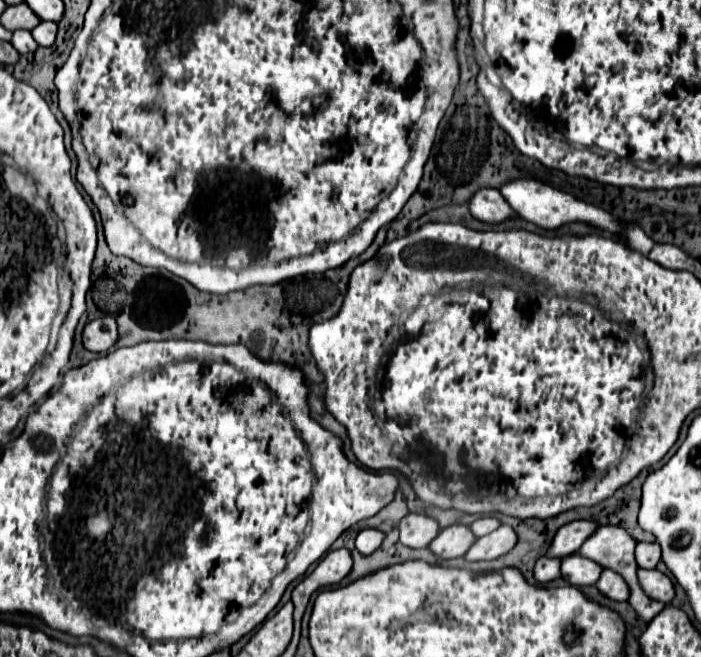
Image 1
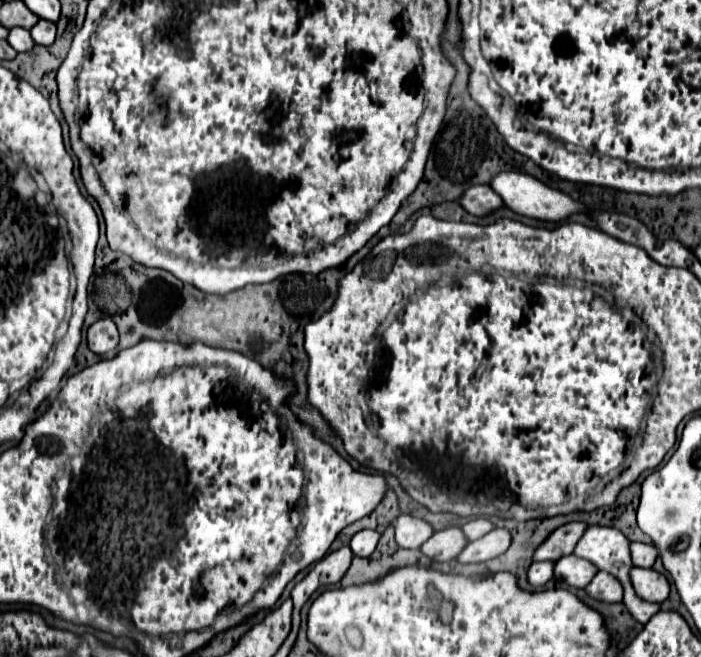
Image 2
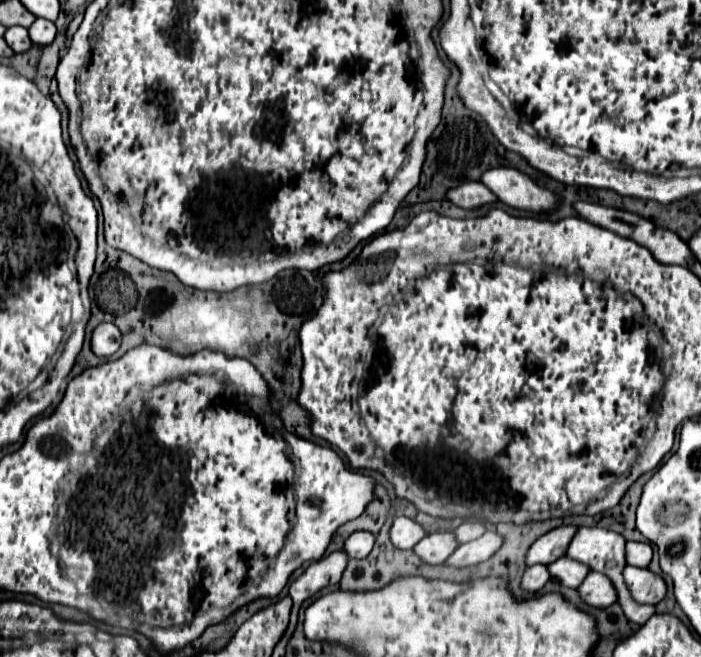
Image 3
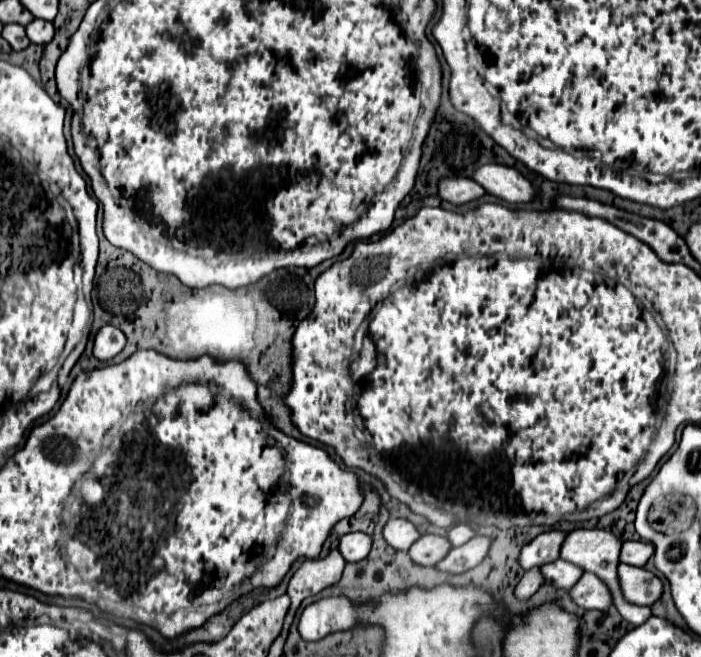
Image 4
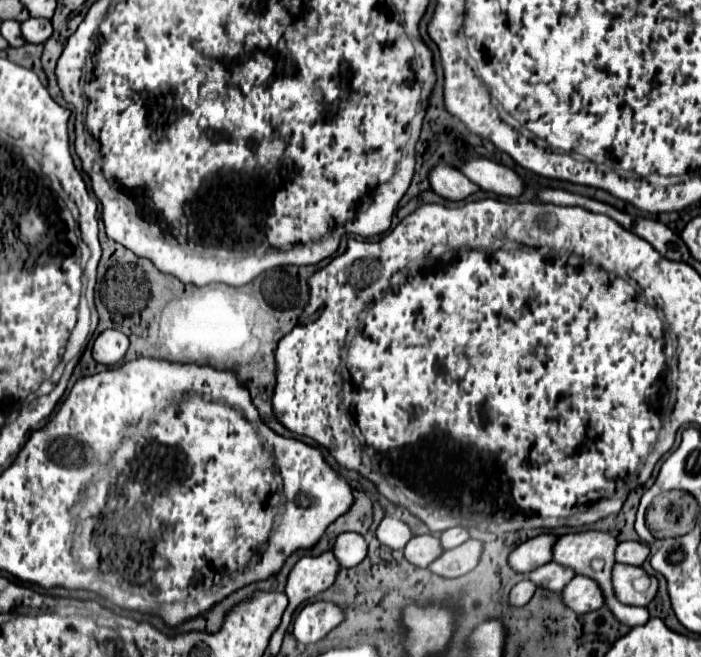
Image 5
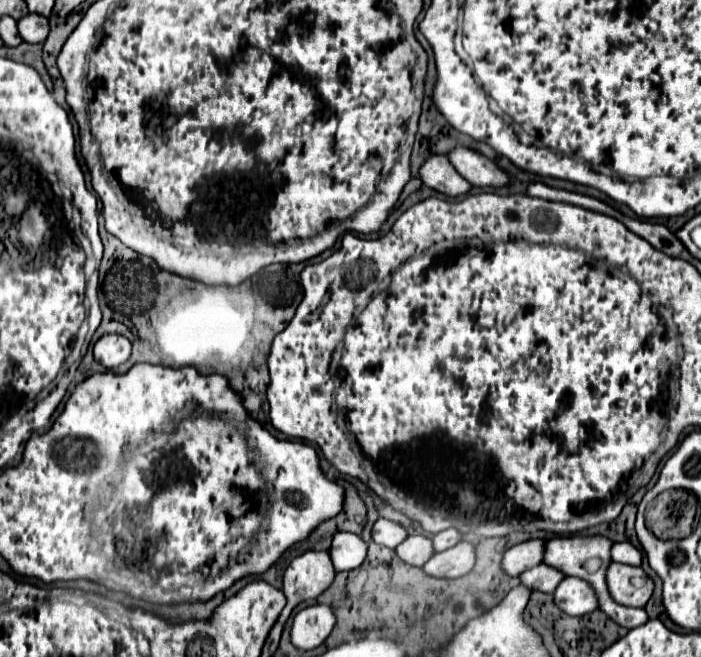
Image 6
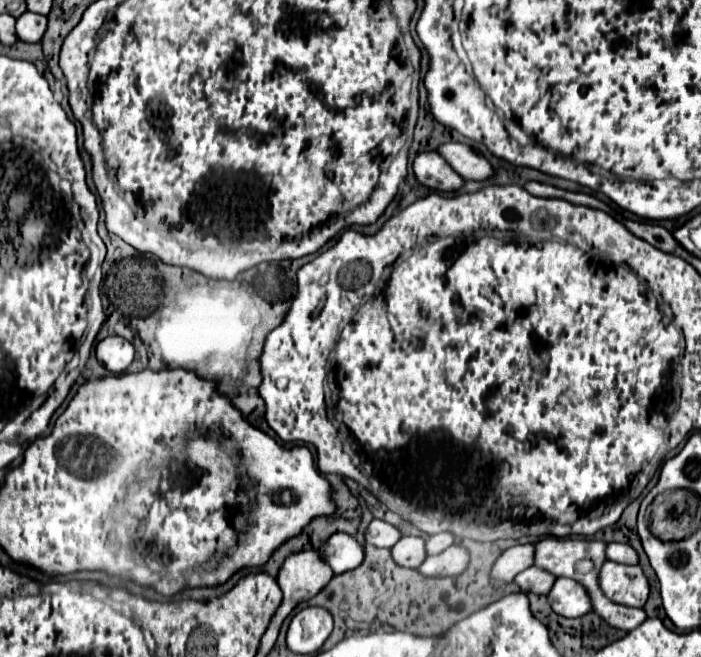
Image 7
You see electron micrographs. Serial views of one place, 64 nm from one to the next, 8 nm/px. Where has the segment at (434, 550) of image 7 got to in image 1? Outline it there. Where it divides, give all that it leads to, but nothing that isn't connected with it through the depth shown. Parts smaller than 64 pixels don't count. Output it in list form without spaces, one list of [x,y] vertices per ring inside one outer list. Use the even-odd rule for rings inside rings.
[[[484,516],[484,518],[478,518],[478,520],[474,520],[468,528],[472,528],[472,534],[474,536],[486,536],[486,534],[490,534],[492,530],[496,530],[500,526],[500,522],[496,520],[496,518],[492,518],[492,516]]]

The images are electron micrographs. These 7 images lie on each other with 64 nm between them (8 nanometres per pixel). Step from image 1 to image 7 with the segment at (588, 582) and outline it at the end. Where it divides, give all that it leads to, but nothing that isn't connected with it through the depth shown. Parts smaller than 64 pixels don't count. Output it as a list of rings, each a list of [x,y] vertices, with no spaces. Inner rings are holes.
[[[526,568],[524,572],[520,572],[514,582],[516,586],[522,590],[522,592],[534,592],[534,594],[548,594],[552,584],[554,584],[554,576],[546,570],[540,570],[540,568]]]

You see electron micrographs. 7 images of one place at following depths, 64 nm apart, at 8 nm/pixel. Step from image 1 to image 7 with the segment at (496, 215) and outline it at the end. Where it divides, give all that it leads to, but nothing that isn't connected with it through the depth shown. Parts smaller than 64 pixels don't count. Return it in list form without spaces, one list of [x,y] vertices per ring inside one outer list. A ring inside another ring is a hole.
[[[422,152],[414,160],[414,174],[420,184],[434,188],[434,190],[444,190],[444,192],[454,192],[464,184],[464,178],[456,174],[438,152]]]

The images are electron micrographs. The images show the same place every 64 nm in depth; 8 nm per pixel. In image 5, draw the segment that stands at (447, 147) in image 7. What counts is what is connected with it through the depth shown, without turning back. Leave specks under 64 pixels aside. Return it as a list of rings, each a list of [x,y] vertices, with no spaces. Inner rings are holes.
[[[472,158],[472,160],[464,160],[464,164],[460,164],[460,172],[472,180],[476,186],[480,186],[486,192],[494,192],[498,196],[510,196],[510,198],[518,198],[524,190],[522,180],[518,178],[518,174],[502,164],[496,164],[488,158]]]

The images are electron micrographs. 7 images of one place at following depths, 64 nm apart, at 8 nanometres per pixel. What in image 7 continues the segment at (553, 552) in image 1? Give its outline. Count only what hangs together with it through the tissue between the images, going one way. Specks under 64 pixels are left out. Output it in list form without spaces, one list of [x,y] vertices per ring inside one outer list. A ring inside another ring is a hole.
[[[534,544],[512,546],[500,554],[500,558],[490,568],[490,578],[500,582],[512,582],[516,574],[532,566],[534,562]]]

